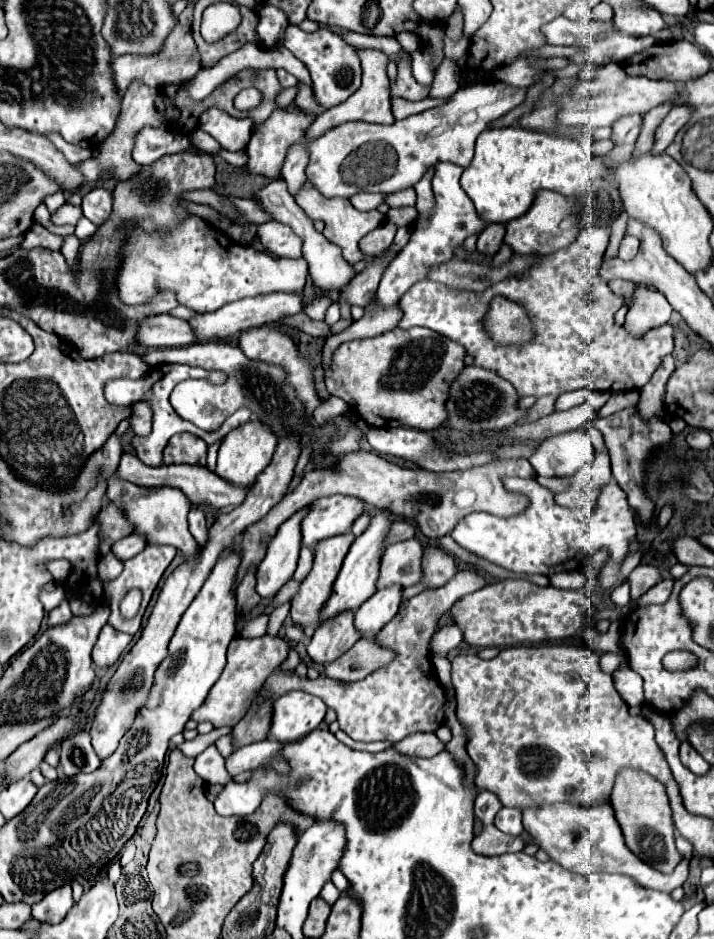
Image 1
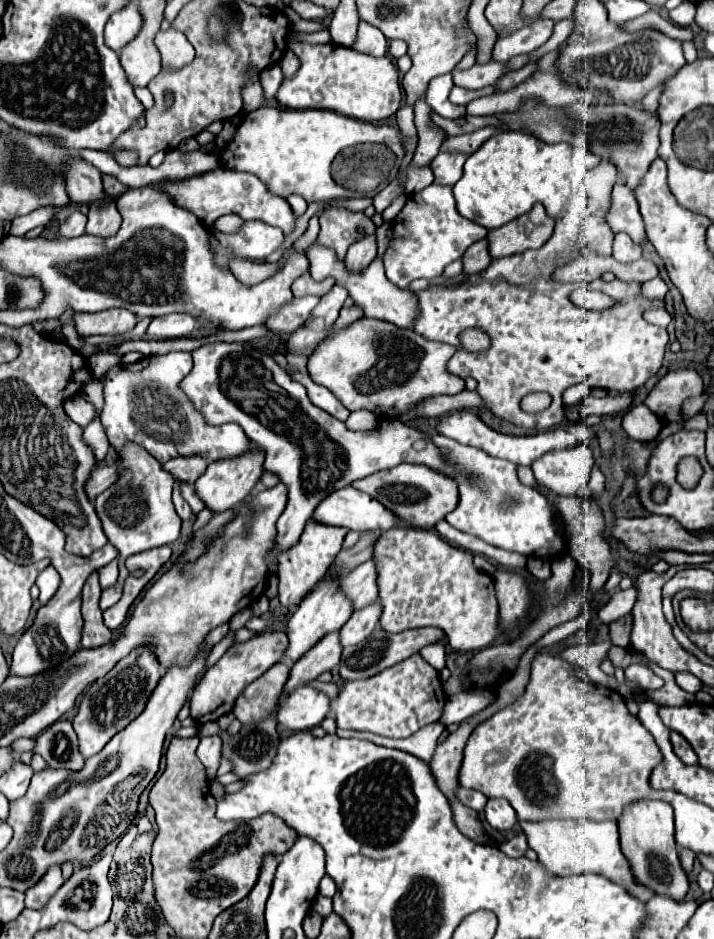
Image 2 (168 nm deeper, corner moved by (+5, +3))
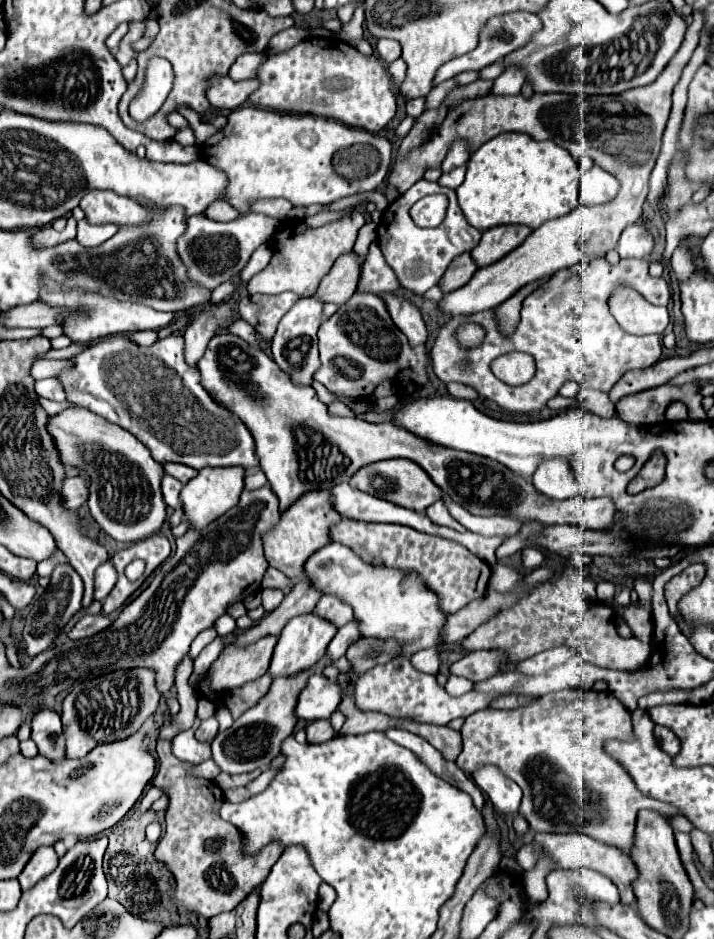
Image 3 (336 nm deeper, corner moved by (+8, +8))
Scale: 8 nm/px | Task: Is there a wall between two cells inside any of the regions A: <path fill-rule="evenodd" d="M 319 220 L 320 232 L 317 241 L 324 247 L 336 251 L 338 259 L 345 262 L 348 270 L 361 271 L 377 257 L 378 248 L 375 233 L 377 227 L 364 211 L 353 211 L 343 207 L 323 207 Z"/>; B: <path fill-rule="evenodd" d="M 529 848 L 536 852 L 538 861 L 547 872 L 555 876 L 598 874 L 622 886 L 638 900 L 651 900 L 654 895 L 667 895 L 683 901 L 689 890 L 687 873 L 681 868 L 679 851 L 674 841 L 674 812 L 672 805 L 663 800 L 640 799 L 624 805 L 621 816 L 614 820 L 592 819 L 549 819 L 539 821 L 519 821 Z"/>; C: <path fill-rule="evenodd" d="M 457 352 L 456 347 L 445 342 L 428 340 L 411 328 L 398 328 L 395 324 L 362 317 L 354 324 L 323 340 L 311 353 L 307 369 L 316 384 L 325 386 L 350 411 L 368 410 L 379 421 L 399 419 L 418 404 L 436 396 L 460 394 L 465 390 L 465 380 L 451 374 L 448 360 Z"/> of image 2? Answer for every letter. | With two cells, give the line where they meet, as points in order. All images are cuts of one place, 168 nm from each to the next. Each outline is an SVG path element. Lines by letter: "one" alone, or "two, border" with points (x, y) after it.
A: two, border (374, 233), (353, 242), (347, 248), (343, 259)
B: two, border (617, 821), (620, 849), (630, 866), (633, 876), (641, 884), (649, 887), (655, 894)
C: one

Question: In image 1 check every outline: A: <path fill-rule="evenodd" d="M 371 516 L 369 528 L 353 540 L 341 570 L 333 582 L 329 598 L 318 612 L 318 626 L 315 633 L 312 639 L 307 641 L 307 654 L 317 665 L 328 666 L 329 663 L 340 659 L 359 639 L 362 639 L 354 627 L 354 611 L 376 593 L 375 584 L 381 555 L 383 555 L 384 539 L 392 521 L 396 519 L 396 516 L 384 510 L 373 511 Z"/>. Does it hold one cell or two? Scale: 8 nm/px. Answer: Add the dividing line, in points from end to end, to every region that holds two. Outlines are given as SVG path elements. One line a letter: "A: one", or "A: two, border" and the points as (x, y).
A: two, border (353, 612), (348, 610), (340, 612), (318, 624)

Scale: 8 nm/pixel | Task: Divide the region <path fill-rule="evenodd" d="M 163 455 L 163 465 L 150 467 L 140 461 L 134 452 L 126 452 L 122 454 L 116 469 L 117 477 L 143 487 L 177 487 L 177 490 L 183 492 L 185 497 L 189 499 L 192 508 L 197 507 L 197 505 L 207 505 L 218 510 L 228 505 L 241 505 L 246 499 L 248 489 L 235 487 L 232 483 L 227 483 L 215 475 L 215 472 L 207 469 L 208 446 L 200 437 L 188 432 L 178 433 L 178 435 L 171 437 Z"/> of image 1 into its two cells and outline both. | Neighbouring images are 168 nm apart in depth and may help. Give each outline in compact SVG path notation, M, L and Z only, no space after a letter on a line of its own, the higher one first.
M182 432L169 440L163 452L164 464L189 464L206 467L208 446L203 439L192 433Z
M132 451L122 454L116 472L119 479L129 481L129 483L134 483L138 486L177 487L177 490L183 492L185 497L189 499L192 508L197 507L197 505L207 505L218 510L228 505L238 506L243 503L248 493L248 489L235 487L232 483L227 483L227 481L215 475L215 472L209 471L207 466L198 467L198 465L189 464L163 464L160 467L150 467L140 461Z

